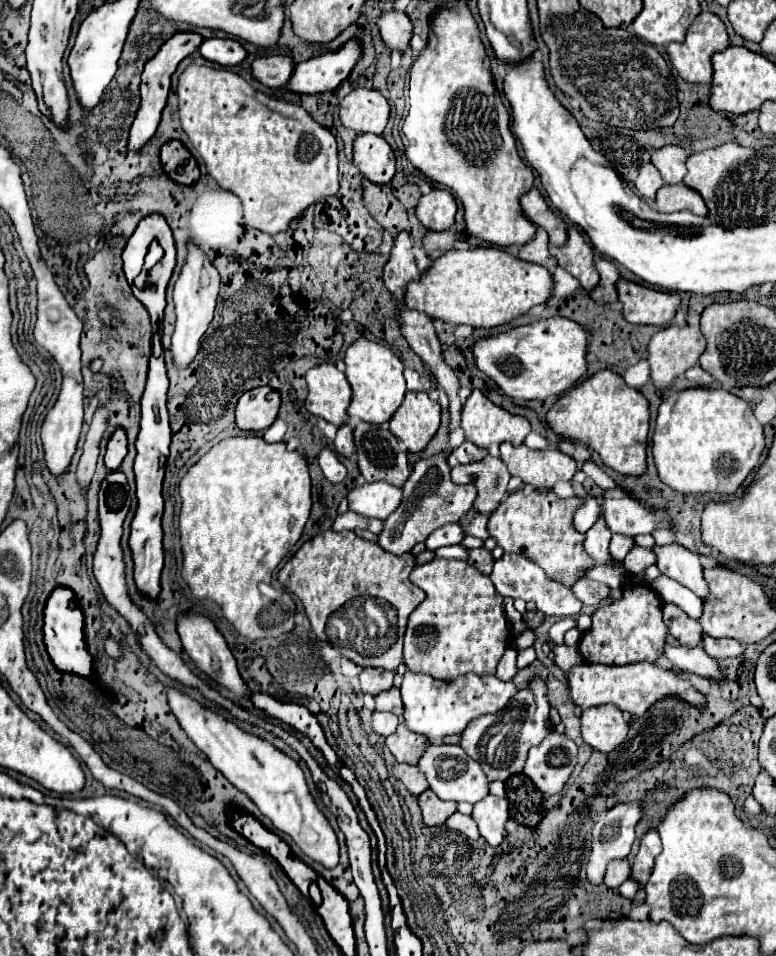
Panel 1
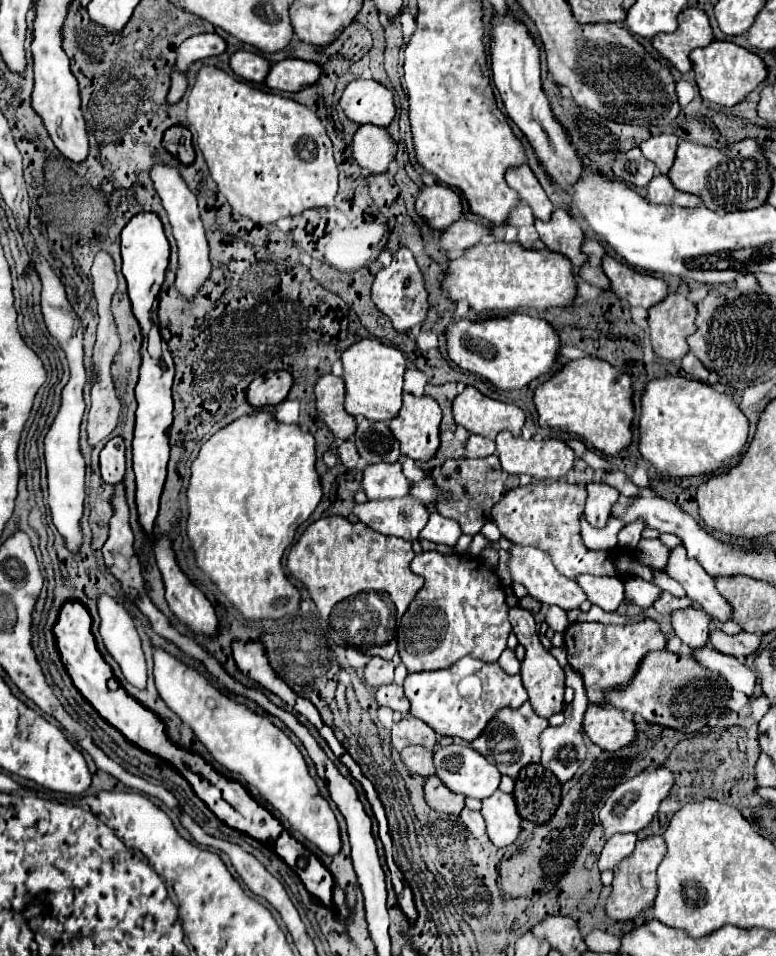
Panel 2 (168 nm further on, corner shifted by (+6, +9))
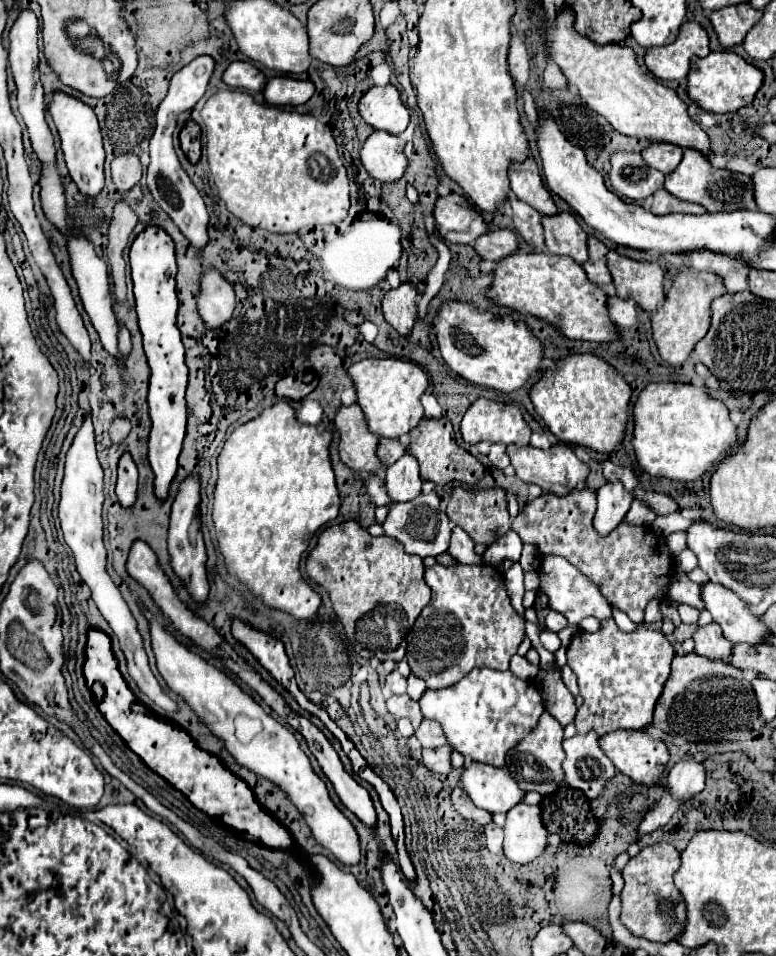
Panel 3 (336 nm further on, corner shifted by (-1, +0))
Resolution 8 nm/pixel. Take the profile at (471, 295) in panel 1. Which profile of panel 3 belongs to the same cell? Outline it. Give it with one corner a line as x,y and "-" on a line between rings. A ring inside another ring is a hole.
513,253
497,261
493,269
493,283
489,287
495,293
493,301
499,307
511,311
525,311
533,317
549,319
555,327
565,327
569,339
585,341
611,341
617,339
617,331
607,317
607,295
601,287
593,285
583,267
569,257
557,257
547,253

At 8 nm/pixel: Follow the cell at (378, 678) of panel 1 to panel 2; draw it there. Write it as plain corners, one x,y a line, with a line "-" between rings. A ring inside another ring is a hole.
374,656
364,670
364,680
368,686
372,688
380,688
382,684
390,684
394,682
394,664
388,660
382,660
378,656

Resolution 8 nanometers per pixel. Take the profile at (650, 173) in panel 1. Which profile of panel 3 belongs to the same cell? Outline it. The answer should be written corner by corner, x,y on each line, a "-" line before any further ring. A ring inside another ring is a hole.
617,151
611,155
609,181
619,195
639,201
651,197
657,189
661,189
665,175
657,169
651,169
639,153

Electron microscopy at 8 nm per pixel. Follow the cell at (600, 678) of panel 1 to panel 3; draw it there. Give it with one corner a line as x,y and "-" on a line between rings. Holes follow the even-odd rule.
697,653
675,655
671,675
653,711
653,727
671,737
683,737
689,743
733,741
749,731
757,721
757,701
741,669
725,661
711,661

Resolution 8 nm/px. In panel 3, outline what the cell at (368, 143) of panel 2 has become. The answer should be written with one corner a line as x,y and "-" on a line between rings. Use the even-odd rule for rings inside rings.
373,131
361,149
361,163
373,179
383,183
397,181
407,167
403,147
405,143
399,137
385,131

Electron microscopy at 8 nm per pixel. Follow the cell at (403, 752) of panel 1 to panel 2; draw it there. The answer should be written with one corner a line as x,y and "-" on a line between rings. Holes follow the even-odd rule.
406,714
398,724
392,728
392,746
400,752
406,746
422,744
426,748
434,748
436,744
436,732
422,720

